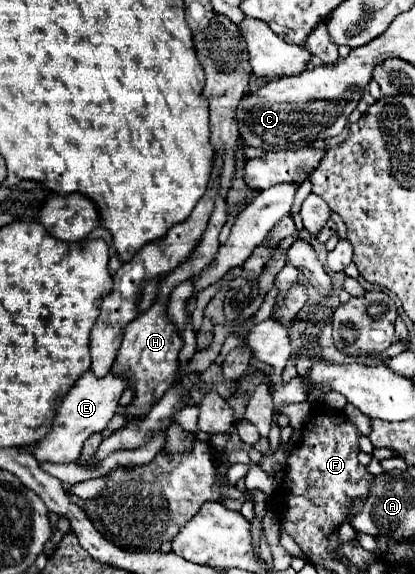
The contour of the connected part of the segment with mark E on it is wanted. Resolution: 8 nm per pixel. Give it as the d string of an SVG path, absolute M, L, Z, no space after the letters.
M88 369L86 373L82 373L82 377L76 381L76 385L68 391L68 395L64 397L58 413L56 413L56 421L52 425L52 431L38 443L34 457L38 461L54 461L54 463L72 463L76 461L76 457L80 457L82 453L82 443L96 431L102 431L108 421L116 415L116 409L120 405L120 397L126 389L128 381L124 375L116 375L116 373L108 373L102 379L98 379L92 369Z

